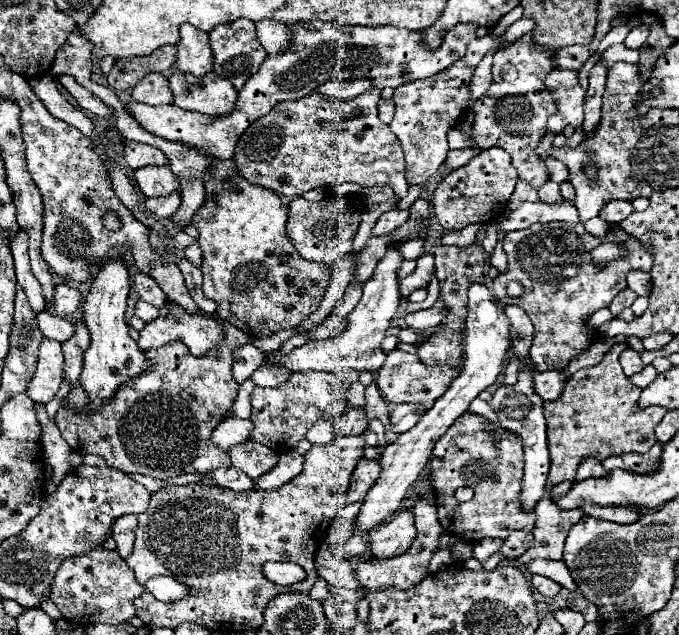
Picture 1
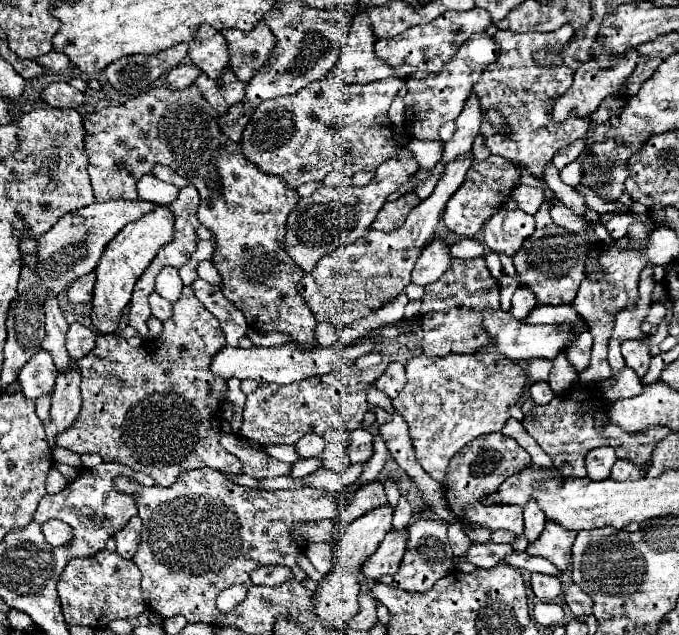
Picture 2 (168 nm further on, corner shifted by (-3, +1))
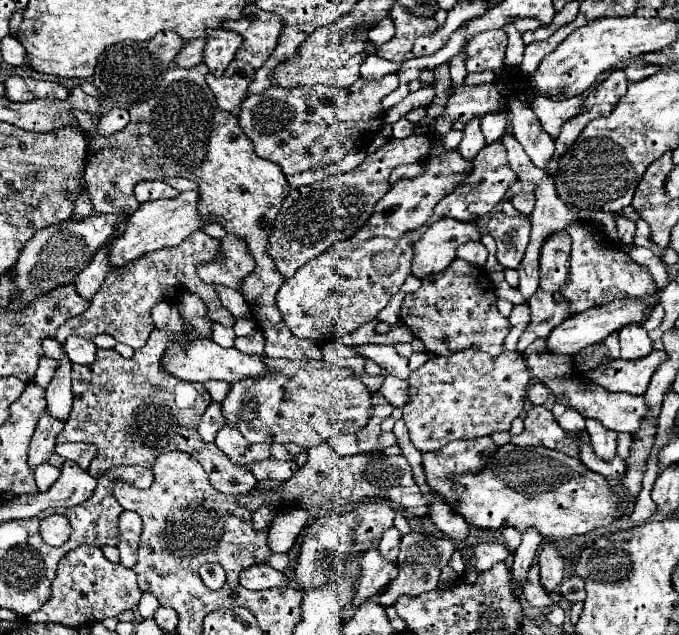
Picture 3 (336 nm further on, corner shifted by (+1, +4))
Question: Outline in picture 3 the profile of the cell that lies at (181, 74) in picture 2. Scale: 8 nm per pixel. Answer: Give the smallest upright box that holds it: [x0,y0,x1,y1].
[175,38,205,68]

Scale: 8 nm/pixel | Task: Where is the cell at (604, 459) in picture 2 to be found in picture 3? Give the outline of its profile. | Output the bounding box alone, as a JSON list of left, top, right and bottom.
[585,420,617,462]

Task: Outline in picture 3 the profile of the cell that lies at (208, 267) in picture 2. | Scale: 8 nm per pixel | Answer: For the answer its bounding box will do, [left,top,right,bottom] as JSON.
[215,284,249,318]

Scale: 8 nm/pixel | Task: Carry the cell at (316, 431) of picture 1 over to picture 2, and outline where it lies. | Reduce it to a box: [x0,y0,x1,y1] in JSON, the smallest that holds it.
[295,435,323,459]

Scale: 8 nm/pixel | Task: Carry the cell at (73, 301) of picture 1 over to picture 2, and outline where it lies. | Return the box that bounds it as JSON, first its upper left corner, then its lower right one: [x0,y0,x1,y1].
[67,273,95,303]

